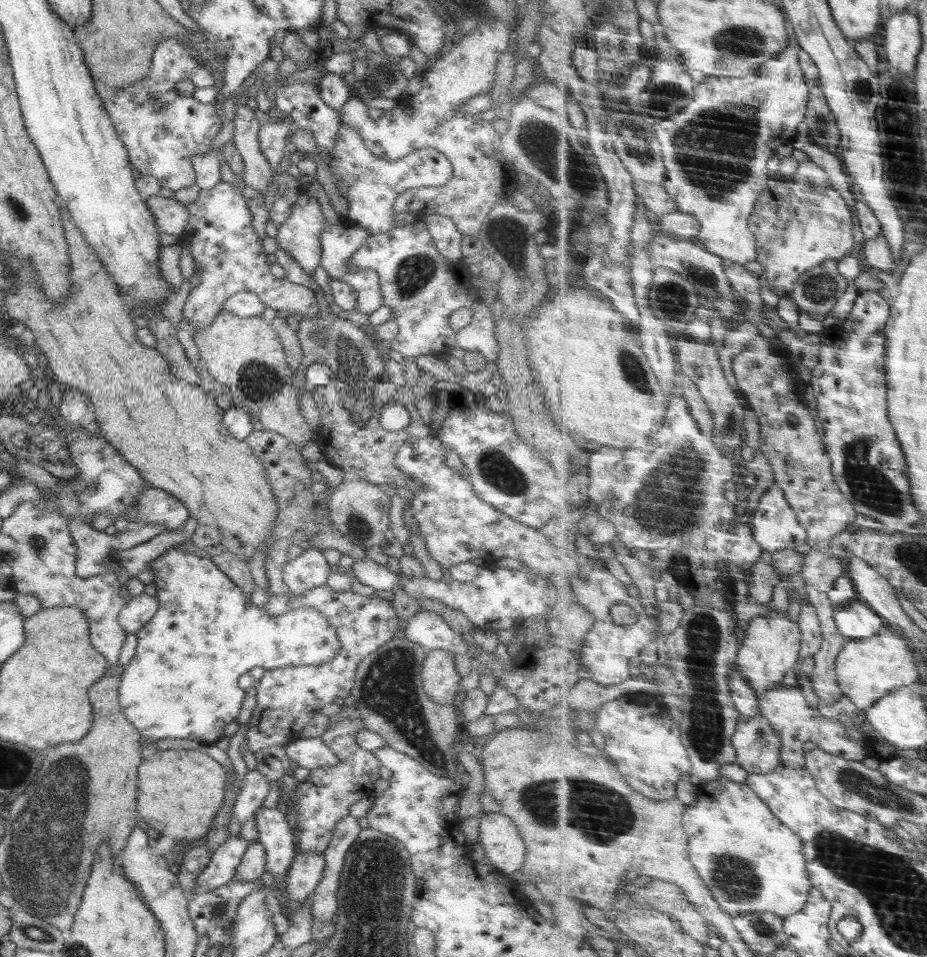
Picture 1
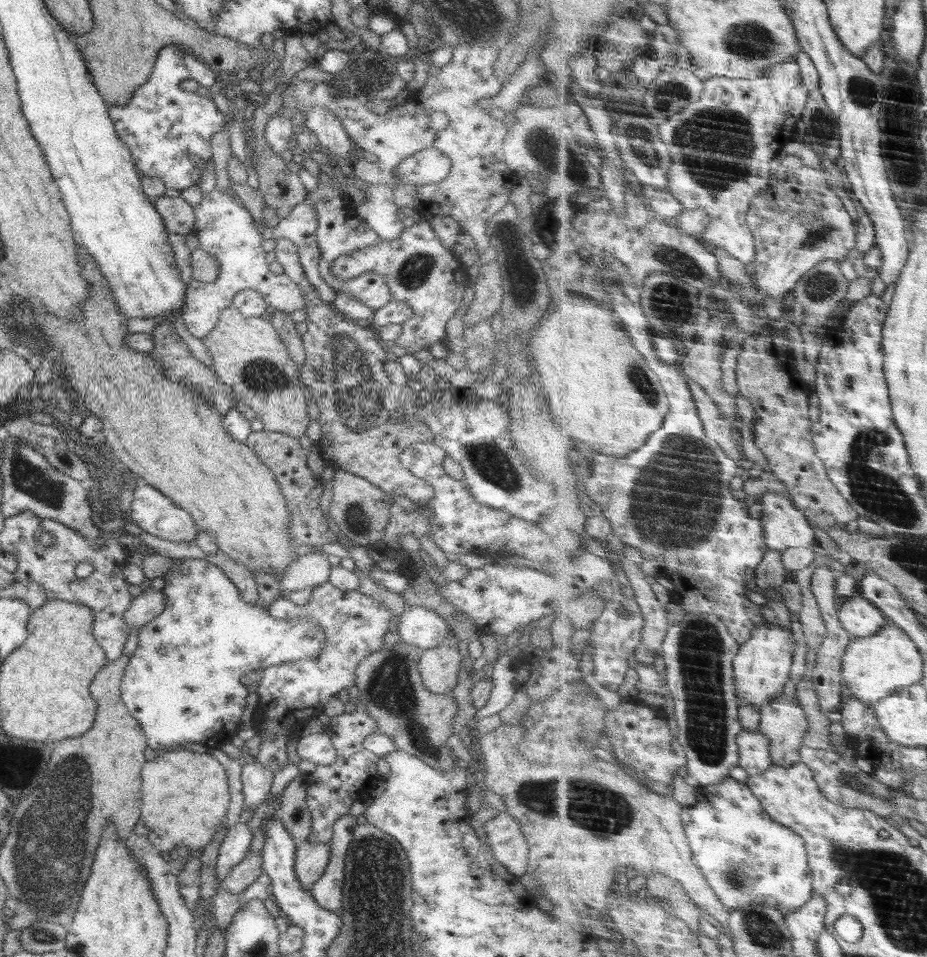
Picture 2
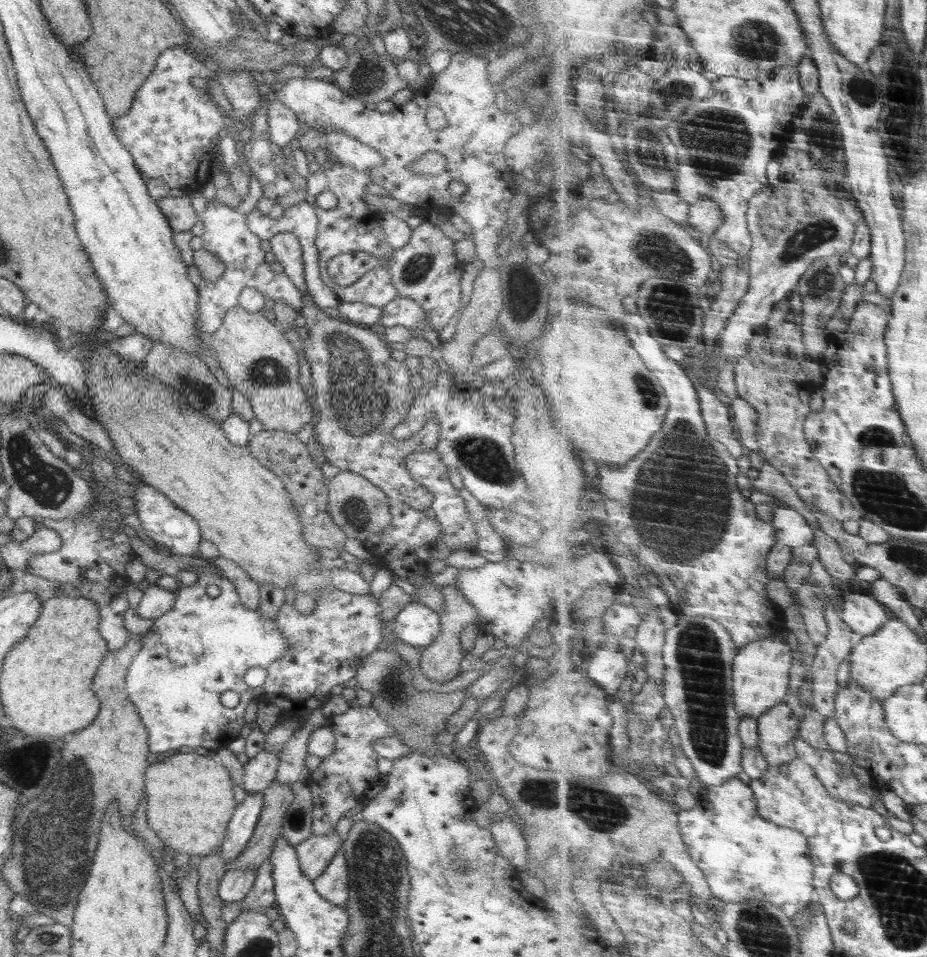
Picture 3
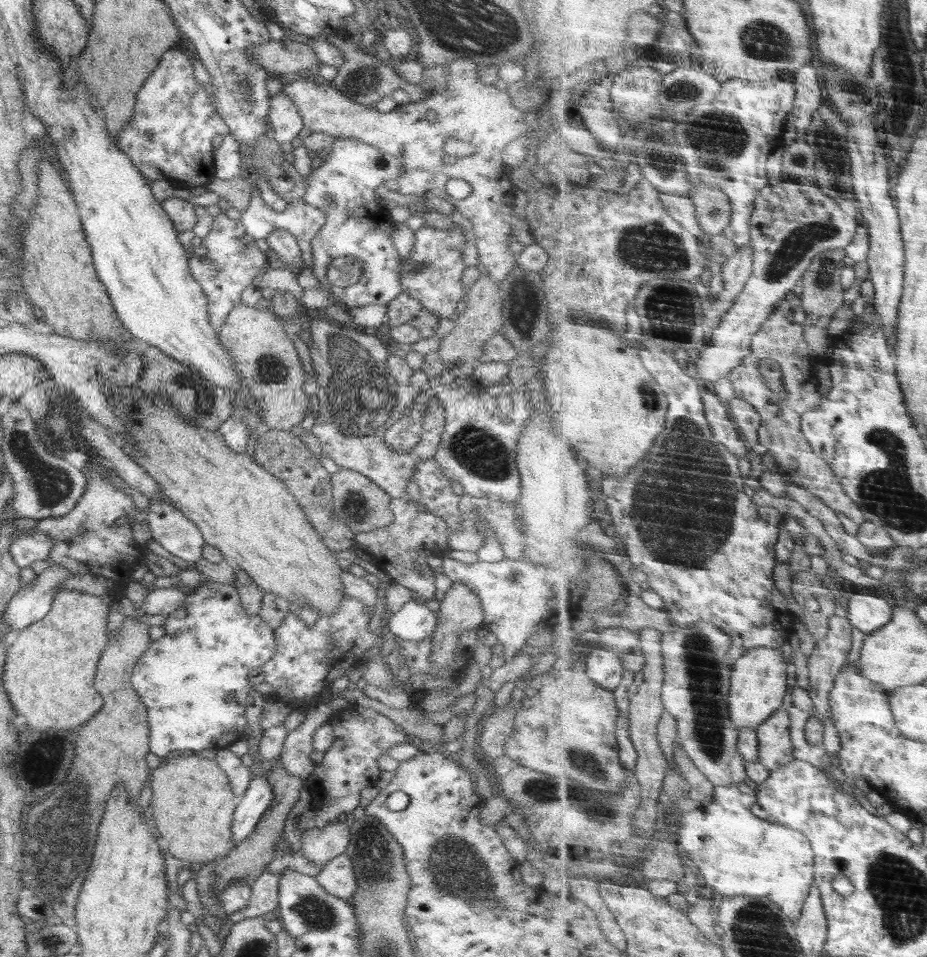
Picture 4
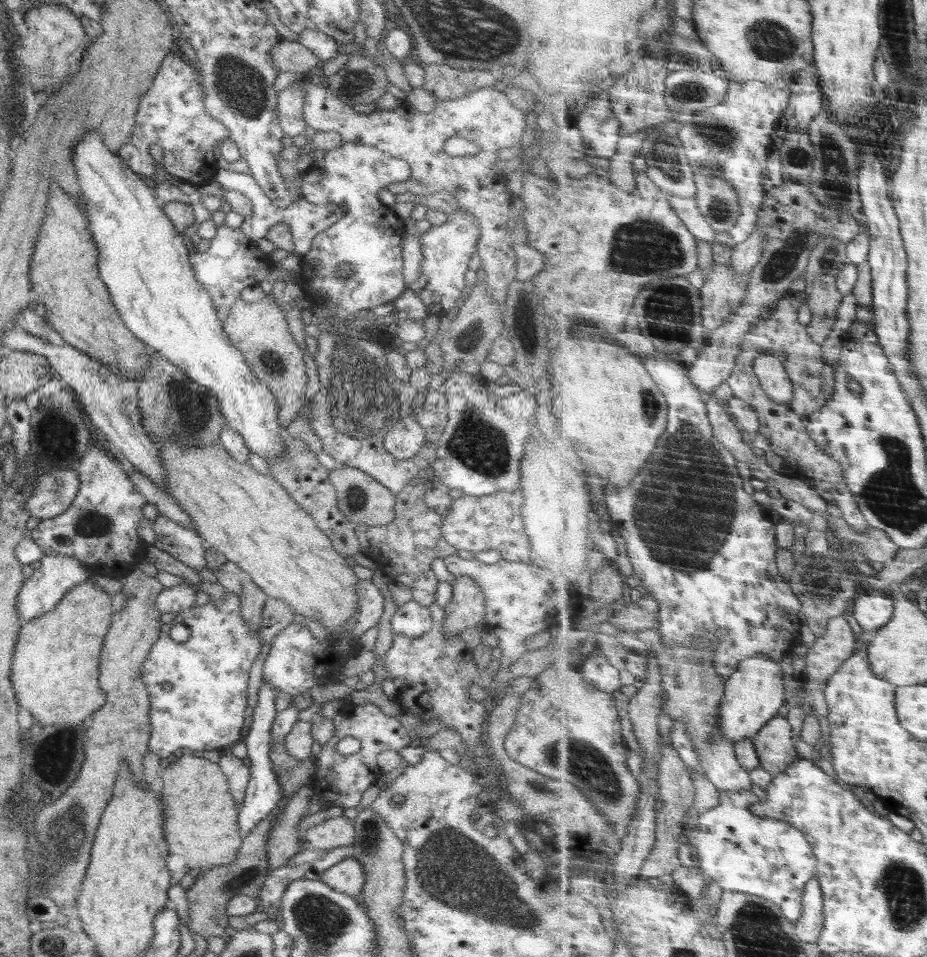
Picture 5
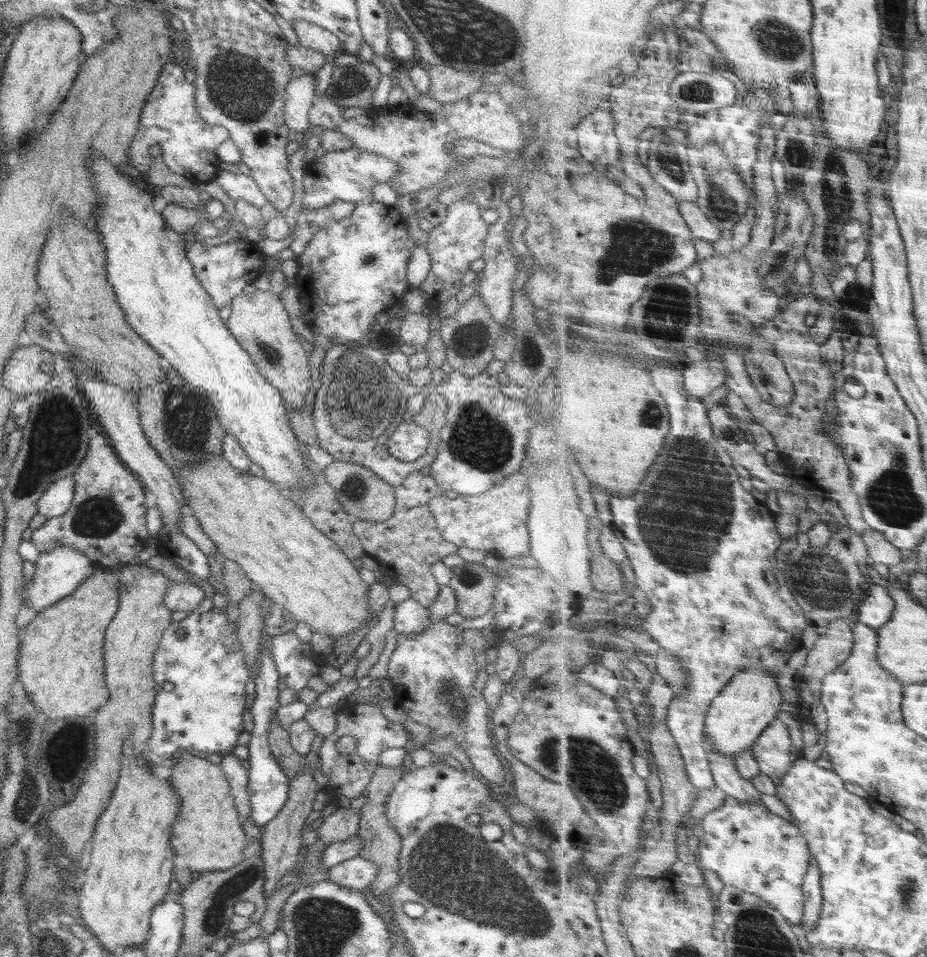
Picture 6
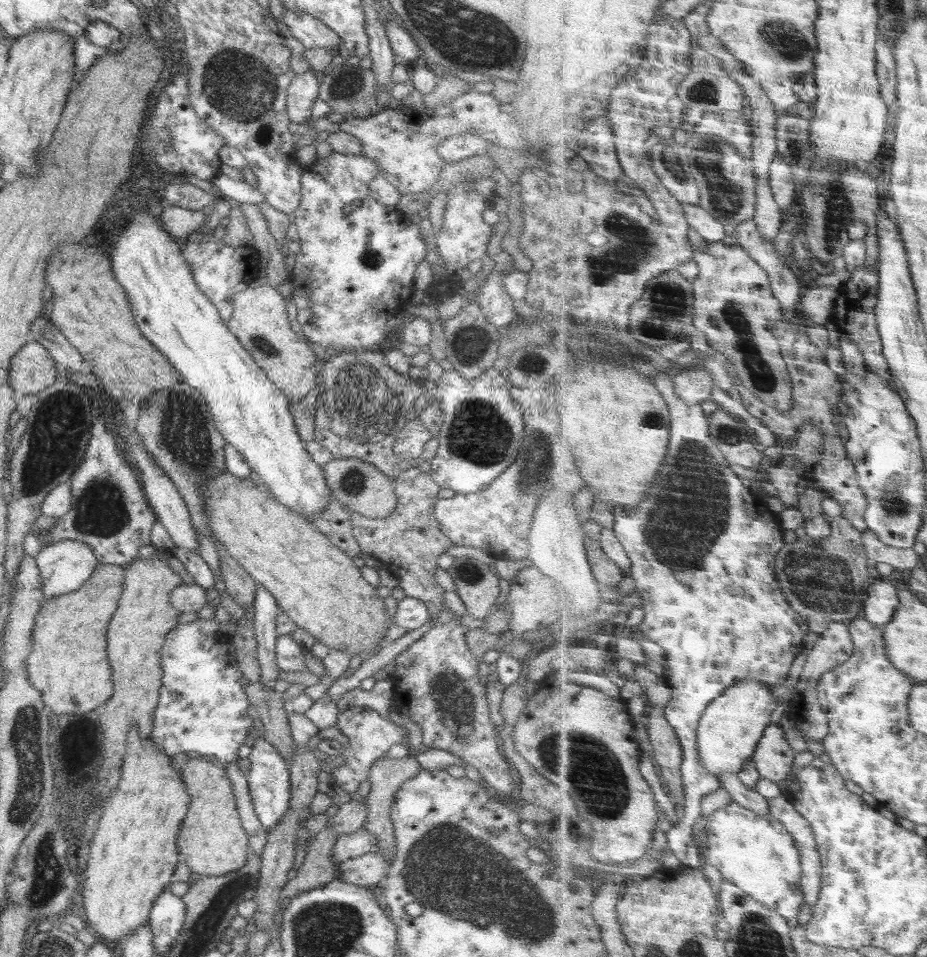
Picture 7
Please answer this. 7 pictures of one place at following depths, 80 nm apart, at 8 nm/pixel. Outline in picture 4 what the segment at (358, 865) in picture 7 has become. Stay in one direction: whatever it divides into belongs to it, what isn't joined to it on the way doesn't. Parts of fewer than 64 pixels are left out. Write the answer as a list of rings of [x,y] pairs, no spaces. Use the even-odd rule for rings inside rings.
[[[342,854],[329,860],[315,879],[328,894],[347,900],[356,890],[354,875],[352,861],[346,854]]]

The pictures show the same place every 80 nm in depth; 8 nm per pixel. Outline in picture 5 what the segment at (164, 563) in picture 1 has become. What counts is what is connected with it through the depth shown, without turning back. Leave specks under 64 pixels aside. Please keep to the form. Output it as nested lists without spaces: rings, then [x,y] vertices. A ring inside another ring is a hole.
[[[226,592],[226,597],[222,600],[212,597],[204,606],[185,608],[175,621],[164,624],[158,641],[154,643],[140,667],[140,678],[146,684],[146,691],[150,695],[149,752],[154,752],[161,759],[183,751],[221,751],[240,739],[240,732],[245,728],[246,722],[244,716],[248,704],[248,675],[254,660],[258,658],[261,646],[260,633],[252,632],[242,620],[239,598],[230,592]],[[177,624],[190,629],[191,636],[185,642],[176,642],[170,637],[171,628]]]

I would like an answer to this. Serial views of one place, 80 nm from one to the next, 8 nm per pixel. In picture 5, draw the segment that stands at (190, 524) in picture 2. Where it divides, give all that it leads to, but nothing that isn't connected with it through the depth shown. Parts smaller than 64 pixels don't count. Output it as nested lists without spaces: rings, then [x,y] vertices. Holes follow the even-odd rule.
[[[162,513],[153,522],[153,529],[156,533],[153,546],[167,552],[194,571],[207,568],[206,542],[196,531],[179,525]]]

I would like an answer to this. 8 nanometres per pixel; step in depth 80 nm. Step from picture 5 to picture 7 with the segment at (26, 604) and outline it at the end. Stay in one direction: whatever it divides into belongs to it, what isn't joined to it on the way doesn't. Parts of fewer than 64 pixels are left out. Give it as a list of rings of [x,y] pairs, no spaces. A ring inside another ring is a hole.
[[[59,540],[54,544],[42,546],[42,550],[35,558],[36,565],[40,569],[40,577],[42,577],[44,602],[52,597],[79,590],[84,582],[92,578],[96,566],[100,564],[90,546],[79,540]]]

